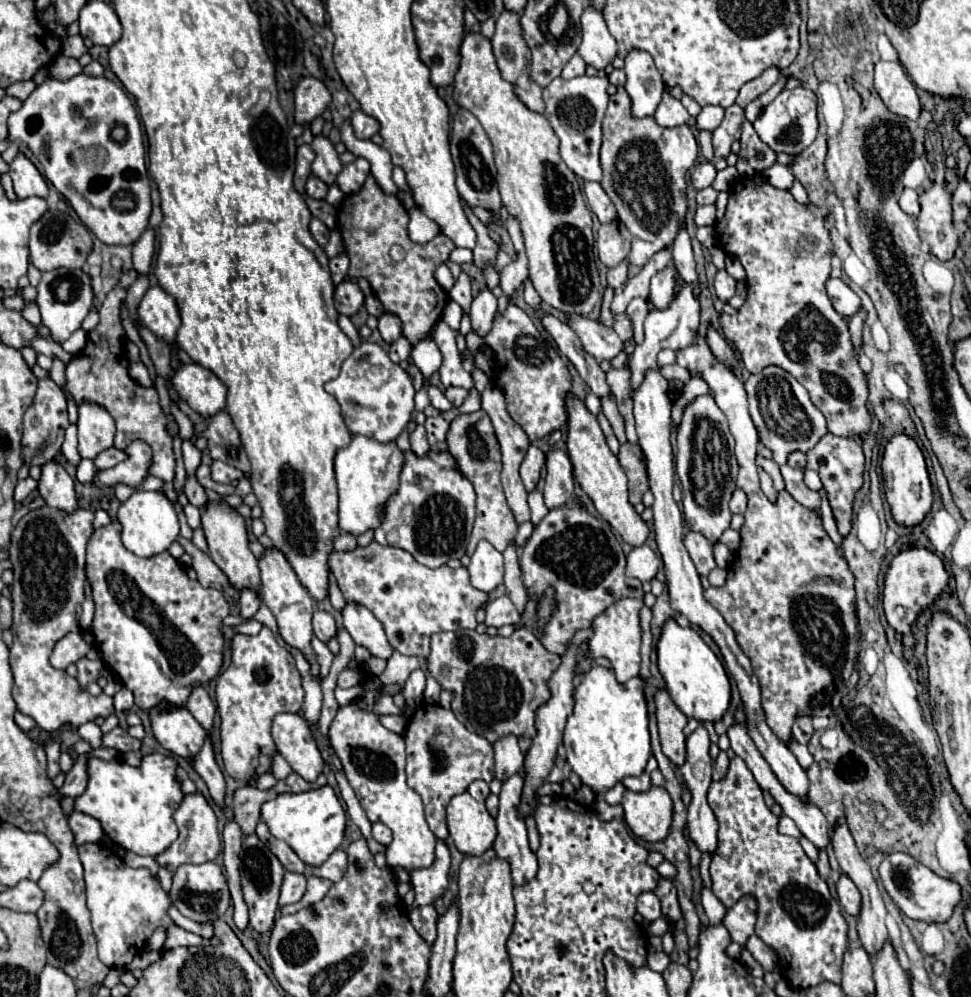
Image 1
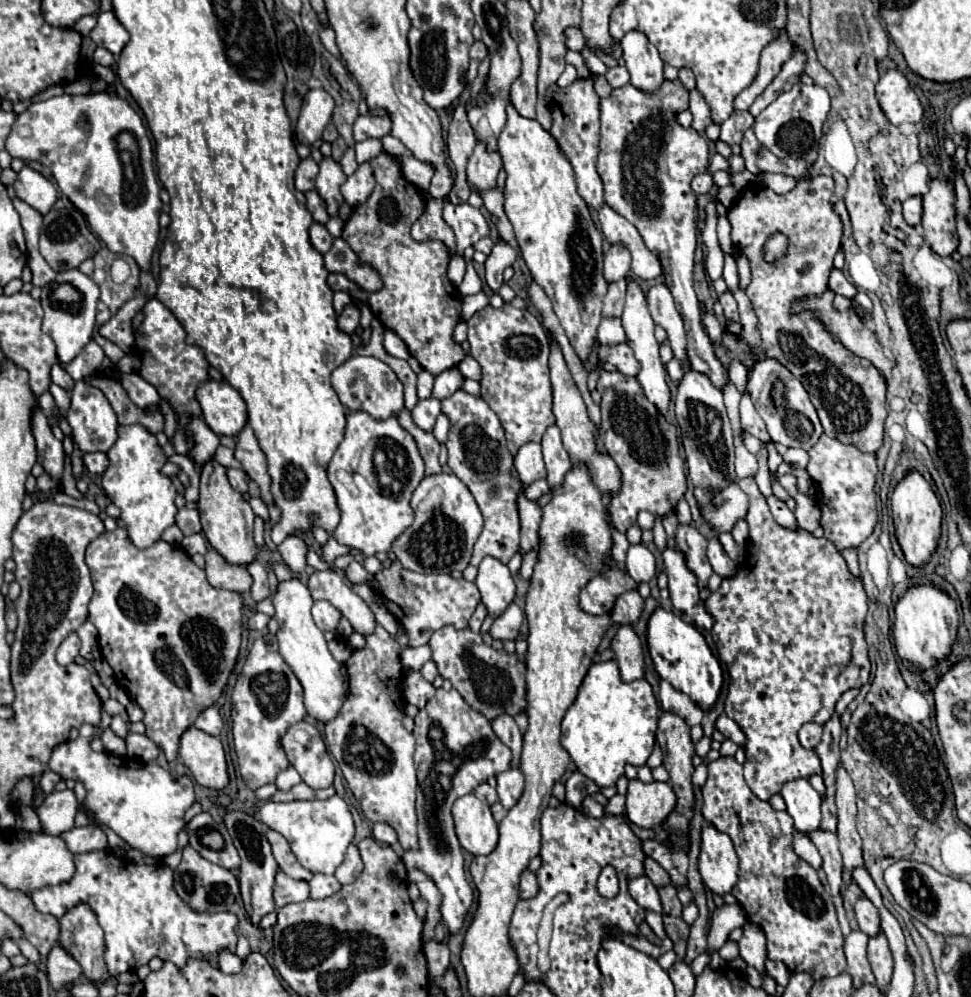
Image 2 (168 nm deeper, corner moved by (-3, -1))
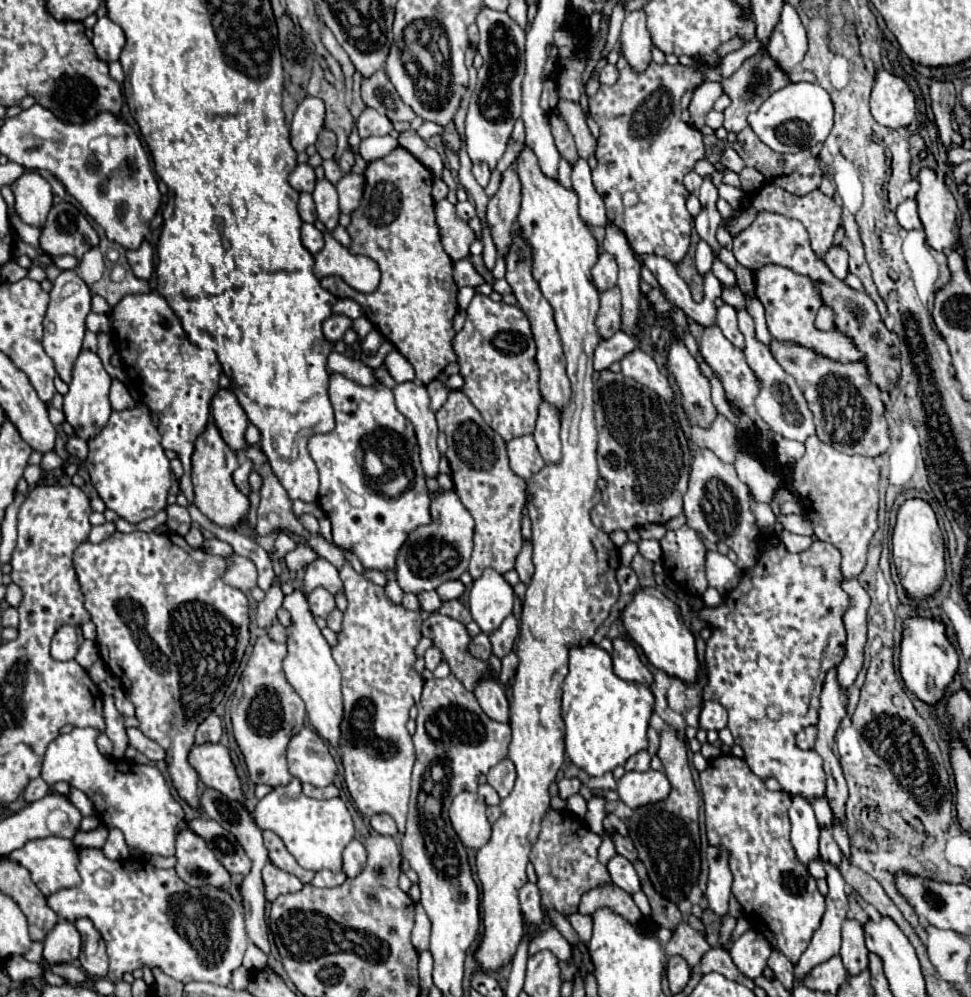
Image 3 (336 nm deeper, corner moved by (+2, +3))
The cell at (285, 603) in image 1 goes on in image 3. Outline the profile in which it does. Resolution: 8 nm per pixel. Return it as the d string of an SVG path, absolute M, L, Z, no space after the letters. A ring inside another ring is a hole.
M296 589L290 595L284 595L282 607L290 613L290 625L286 627L288 653L282 661L286 679L294 687L294 691L302 697L302 701L306 703L306 715L308 715L312 727L318 731L318 735L328 739L334 747L338 747L338 731L340 731L340 721L342 721L340 669L332 659L330 645L326 643L324 635L320 633L320 629L312 617L306 595Z

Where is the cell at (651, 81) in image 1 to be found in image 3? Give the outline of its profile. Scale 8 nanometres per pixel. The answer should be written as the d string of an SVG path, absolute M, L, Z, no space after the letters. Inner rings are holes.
M630 11L622 23L620 33L622 55L636 73L642 73L652 63L652 39L646 29L646 15L642 11Z

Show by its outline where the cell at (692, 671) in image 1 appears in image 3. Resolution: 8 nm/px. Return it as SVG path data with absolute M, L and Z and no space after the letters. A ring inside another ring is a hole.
M640 589L634 599L624 607L622 611L622 623L628 631L628 635L642 647L648 661L664 671L670 677L678 677L686 685L696 683L698 679L698 657L696 657L696 645L694 635L688 631L688 627L682 621L680 609L674 601L670 601L662 591L658 589Z

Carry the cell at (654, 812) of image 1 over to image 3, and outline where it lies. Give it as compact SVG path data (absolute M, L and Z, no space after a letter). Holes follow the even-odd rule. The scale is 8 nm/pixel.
M648 769L644 773L630 771L618 781L618 795L630 807L638 809L650 803L664 801L670 793L670 783L664 773Z

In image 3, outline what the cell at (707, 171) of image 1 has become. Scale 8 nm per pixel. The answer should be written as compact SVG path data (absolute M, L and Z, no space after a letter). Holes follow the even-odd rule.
M690 171L686 177L684 177L684 187L690 191L690 193L698 193L698 189L700 189L700 185L702 185L702 177L696 173L696 171Z

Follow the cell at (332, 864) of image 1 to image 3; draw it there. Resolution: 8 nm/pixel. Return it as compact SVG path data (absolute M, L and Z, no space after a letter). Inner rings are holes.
M352 839L344 849L342 871L346 873L346 877L356 877L364 865L366 865L366 849L360 841Z

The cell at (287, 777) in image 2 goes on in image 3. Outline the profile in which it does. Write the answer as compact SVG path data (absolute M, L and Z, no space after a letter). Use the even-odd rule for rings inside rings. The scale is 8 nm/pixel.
M296 781L274 787L266 797L262 797L256 805L254 819L260 829L274 831L284 841L286 849L292 853L298 865L310 871L328 869L332 873L338 873L342 867L342 851L354 837L354 823L350 811L340 797L328 801L310 799L302 795Z

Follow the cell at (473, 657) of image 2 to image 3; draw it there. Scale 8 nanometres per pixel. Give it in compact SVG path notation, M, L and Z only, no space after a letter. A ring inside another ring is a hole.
M432 613L424 623L422 623L422 635L432 639L434 647L440 649L444 661L450 665L452 675L468 689L474 691L474 687L482 681L482 679L498 679L498 675L492 671L490 663L484 659L476 659L472 657L472 653L468 651L468 645L472 641L472 637L466 631L466 625L440 615L440 613Z

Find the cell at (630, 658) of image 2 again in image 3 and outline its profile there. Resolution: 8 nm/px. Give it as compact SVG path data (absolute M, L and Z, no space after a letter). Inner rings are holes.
M612 639L614 651L612 651L612 659L614 659L614 673L620 679L626 681L636 681L636 683L644 683L650 685L652 683L652 673L644 667L644 663L640 661L636 649L626 641L626 639Z

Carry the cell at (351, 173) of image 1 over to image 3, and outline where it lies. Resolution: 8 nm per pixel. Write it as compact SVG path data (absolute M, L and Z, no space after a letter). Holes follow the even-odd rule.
M346 173L338 183L336 183L336 191L340 197L340 211L342 213L352 213L360 199L362 199L362 191L364 191L364 175L362 173Z

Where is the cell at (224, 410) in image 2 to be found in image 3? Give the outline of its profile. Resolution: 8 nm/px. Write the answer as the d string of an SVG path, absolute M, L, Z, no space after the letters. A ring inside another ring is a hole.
M218 389L218 393L212 397L212 403L210 403L210 415L222 439L234 451L244 451L248 447L248 443L244 441L248 417L230 389Z

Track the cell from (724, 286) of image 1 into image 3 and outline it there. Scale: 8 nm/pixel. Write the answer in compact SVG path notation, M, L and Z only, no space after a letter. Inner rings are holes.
M722 305L718 307L716 311L716 323L718 327L722 329L722 333L736 345L736 347L742 347L744 339L742 339L742 333L738 331L738 323L736 323L736 309L730 307L730 305Z

